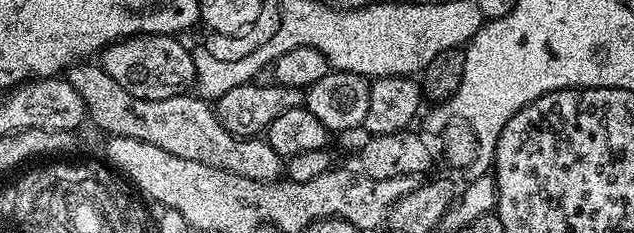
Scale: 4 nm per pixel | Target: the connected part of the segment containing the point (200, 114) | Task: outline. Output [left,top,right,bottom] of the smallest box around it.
[66,62,285,181]

